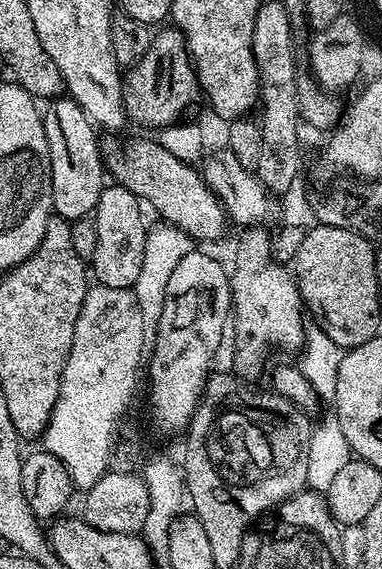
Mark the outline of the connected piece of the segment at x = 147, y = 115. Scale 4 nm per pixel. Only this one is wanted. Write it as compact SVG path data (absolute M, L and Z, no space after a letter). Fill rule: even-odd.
M167 26L167 31L162 31L153 36L150 40L150 48L140 61L136 61L133 67L125 72L122 81L122 96L126 113L131 124L143 123L146 127L161 129L171 127L172 124L179 122L182 115L197 99L200 99L200 88L198 85L198 75L194 72L194 62L190 59L190 51L186 48L186 38L177 27Z

